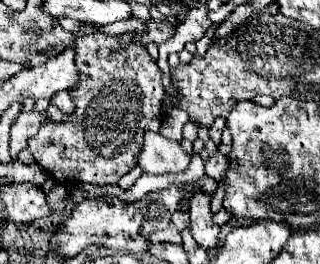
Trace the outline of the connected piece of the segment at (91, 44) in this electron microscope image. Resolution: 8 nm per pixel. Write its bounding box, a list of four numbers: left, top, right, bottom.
[28,32,164,186]

